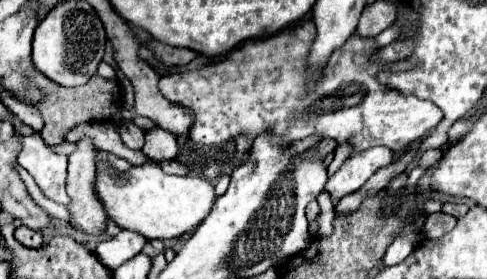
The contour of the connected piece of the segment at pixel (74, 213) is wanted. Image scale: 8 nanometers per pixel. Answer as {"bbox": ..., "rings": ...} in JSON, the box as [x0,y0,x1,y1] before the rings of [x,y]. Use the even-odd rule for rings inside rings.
{"bbox":[66,139,106,237],"rings":[[[80,139],[78,141],[78,149],[76,153],[70,155],[68,159],[68,179],[66,179],[66,193],[70,197],[70,205],[68,205],[68,211],[70,211],[70,225],[72,227],[78,227],[82,233],[86,235],[92,235],[92,237],[98,237],[104,233],[106,229],[106,213],[104,213],[104,207],[102,203],[98,201],[96,193],[92,191],[92,185],[94,185],[94,173],[96,173],[96,165],[94,165],[94,145],[90,139]]]}

